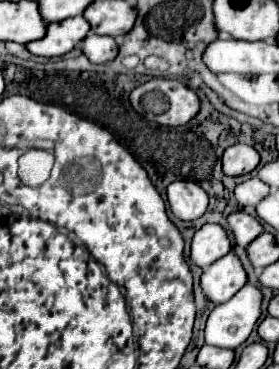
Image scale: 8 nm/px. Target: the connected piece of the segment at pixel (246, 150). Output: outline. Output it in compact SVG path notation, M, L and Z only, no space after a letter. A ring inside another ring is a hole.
M234 144L224 150L222 170L226 176L242 176L250 174L260 162L258 152L248 144Z

